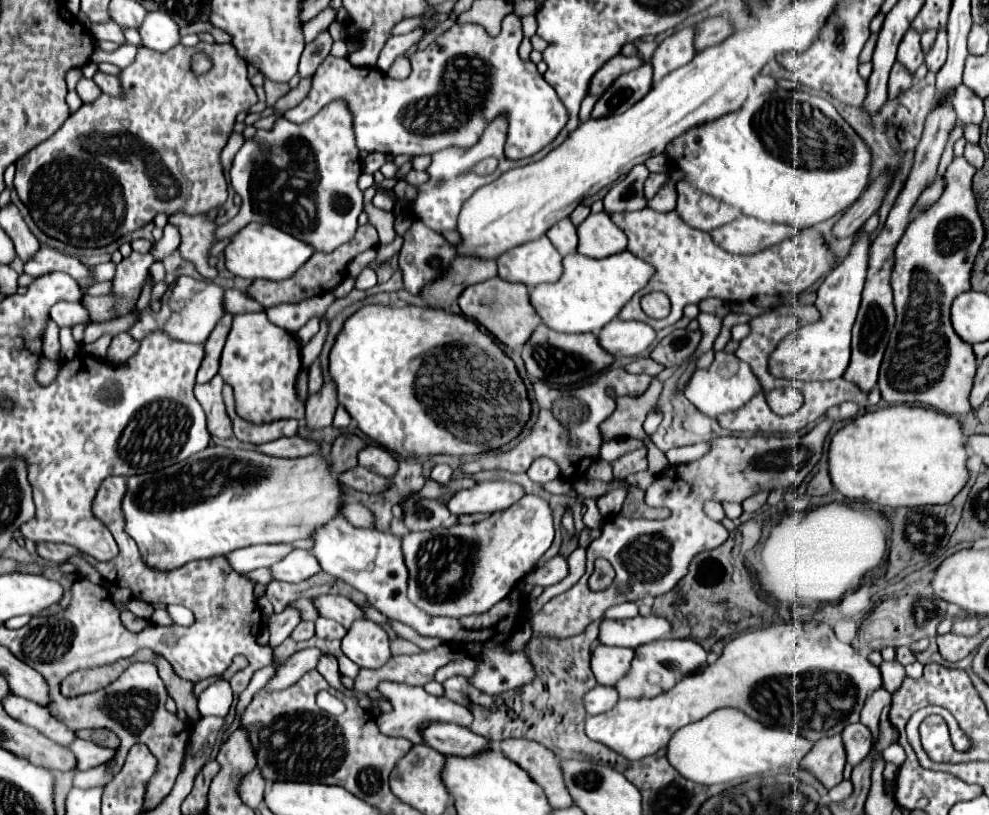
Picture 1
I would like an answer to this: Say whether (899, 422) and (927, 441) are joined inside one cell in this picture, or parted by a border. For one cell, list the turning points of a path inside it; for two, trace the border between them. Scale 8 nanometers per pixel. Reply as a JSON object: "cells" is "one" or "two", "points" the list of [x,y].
{"cells":"one","points":[[915,427]]}

